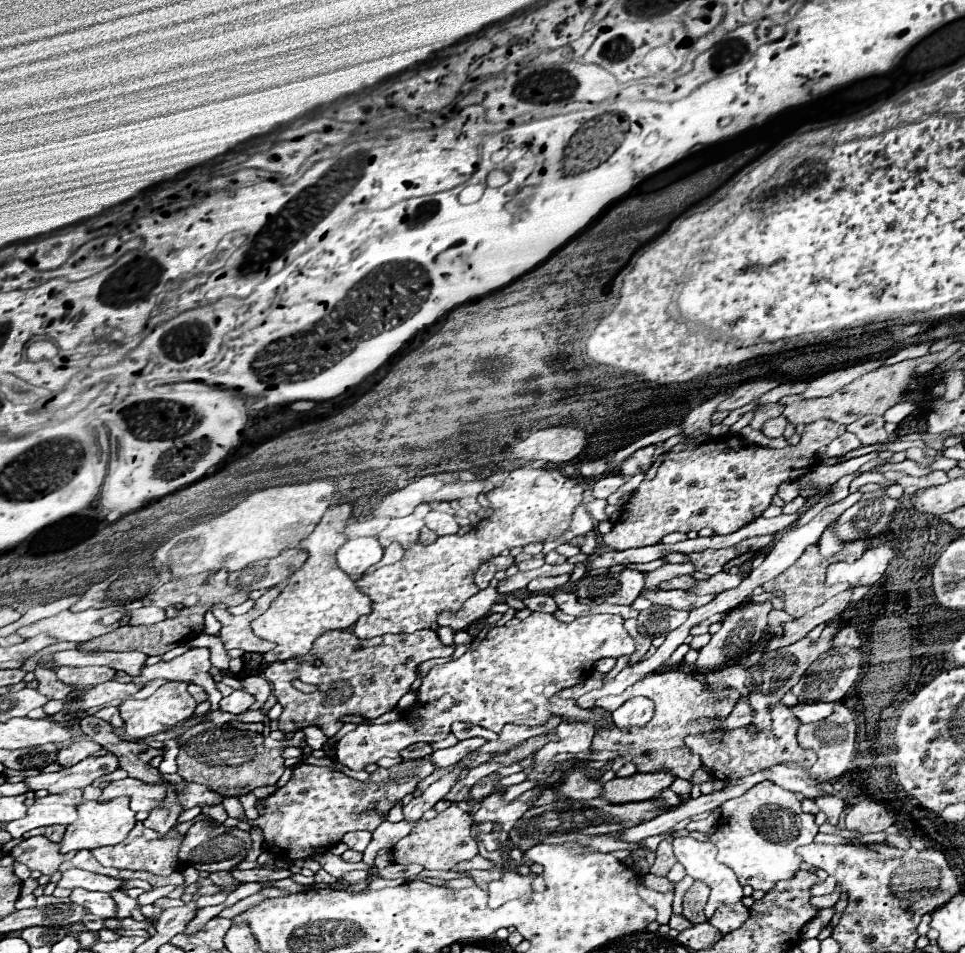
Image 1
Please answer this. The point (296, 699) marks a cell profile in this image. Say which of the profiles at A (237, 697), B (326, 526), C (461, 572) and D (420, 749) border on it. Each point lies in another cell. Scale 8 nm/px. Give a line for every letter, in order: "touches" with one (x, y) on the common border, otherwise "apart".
A: apart
B: touches (311, 646)
C: touches (386, 633)
D: apart

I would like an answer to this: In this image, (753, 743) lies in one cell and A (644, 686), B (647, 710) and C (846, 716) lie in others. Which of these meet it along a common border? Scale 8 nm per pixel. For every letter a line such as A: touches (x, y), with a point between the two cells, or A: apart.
A: touches (690, 748)
B: apart
C: touches (797, 740)

